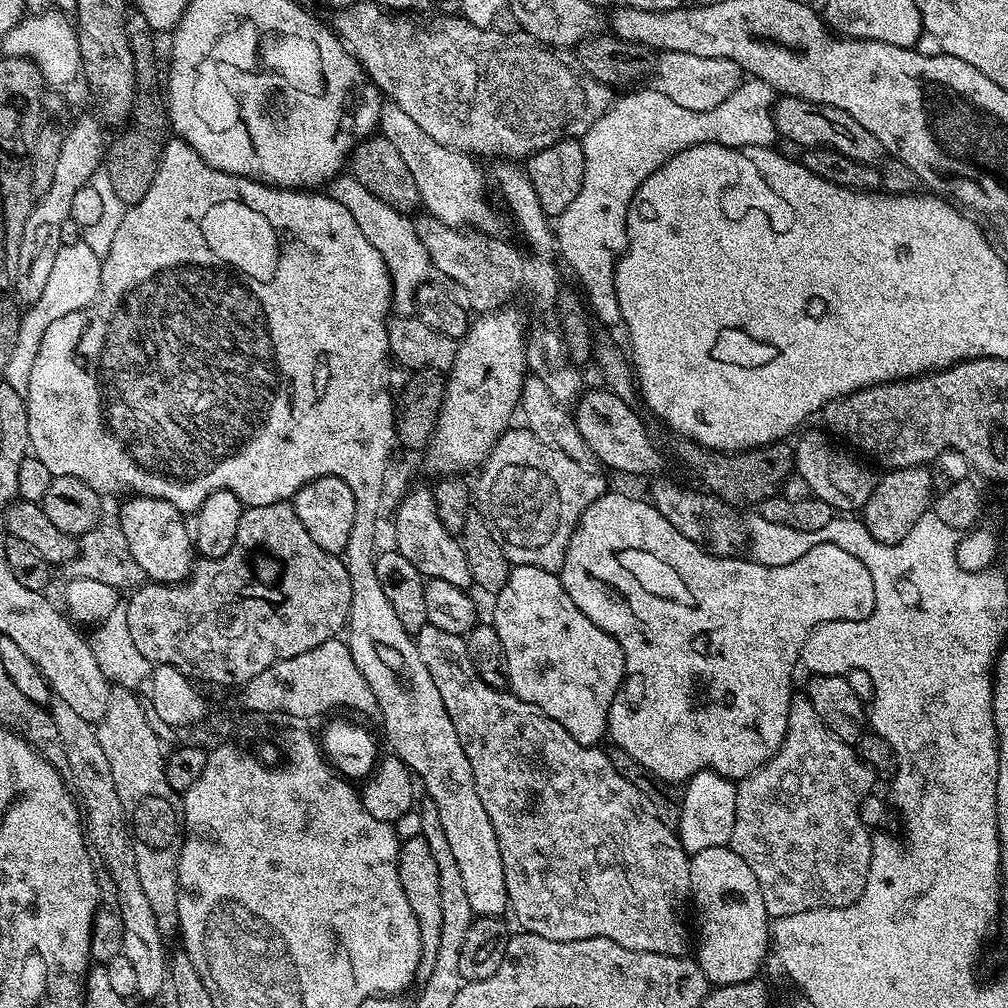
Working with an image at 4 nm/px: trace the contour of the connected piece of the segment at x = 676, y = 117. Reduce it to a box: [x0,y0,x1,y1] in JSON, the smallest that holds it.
[554,78,778,296]

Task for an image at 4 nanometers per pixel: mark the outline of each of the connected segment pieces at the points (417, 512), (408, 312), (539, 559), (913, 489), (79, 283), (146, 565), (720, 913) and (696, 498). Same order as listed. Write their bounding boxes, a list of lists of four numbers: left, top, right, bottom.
[[395,487,473,590],[330,175,434,317],[478,427,610,574],[862,466,934,544],[2,242,102,394],[118,495,194,584],[689,846,770,986],[647,474,746,556]]

